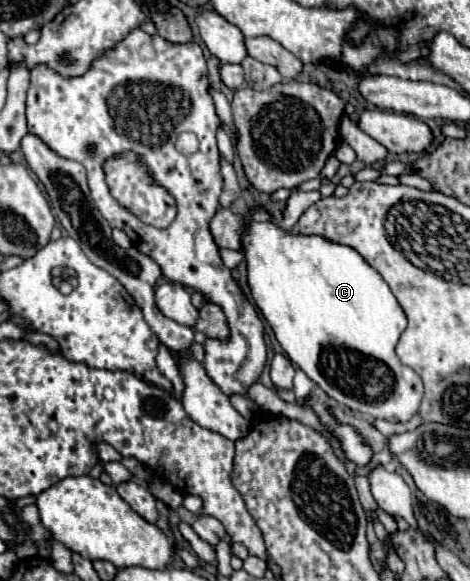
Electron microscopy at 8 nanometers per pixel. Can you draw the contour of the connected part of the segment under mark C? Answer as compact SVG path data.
M257 205L247 209L241 251L245 255L247 283L255 305L271 325L287 357L305 371L311 381L337 403L373 419L409 421L417 413L423 397L421 377L405 367L395 353L399 337L407 329L407 317L385 279L353 247L317 235L299 235L281 229L271 213Z

